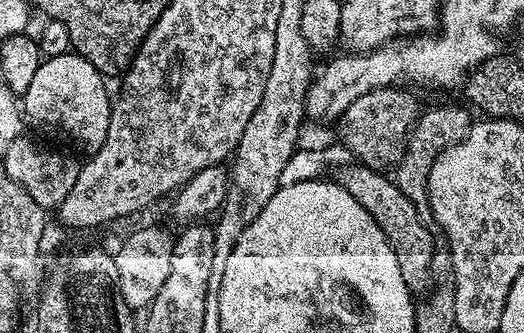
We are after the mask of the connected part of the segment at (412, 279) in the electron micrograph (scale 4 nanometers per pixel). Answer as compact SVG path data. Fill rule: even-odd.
M354 163L336 170L335 180L338 185L344 187L347 195L351 195L351 199L355 199L355 203L359 203L359 207L363 207L363 211L367 211L367 215L371 215L371 219L375 219L375 223L379 223L383 235L387 235L387 243L391 243L391 251L395 251L395 259L399 259L399 271L403 271L403 283L407 283L410 293L414 295L428 293L433 284L431 265L435 233L432 228L429 230L425 226L425 221L421 218L424 217L422 210L417 209L415 203L411 203L411 199L407 199L407 195L403 195L403 191L399 191L397 182L392 176L368 169L363 164Z

